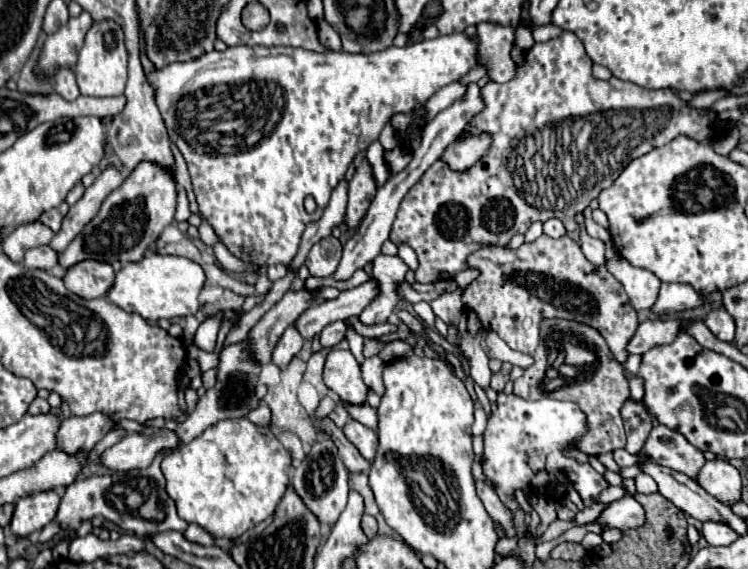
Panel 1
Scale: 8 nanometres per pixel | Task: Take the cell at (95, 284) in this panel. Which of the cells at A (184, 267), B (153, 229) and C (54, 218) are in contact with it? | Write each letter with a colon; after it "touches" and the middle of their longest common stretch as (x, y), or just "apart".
A: touches (110, 285)
B: touches (87, 258)
C: apart

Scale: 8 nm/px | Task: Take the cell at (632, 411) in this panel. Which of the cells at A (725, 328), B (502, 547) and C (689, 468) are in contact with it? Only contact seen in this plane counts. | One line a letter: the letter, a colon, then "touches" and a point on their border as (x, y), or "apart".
A: apart
B: apart
C: touches (646, 440)

